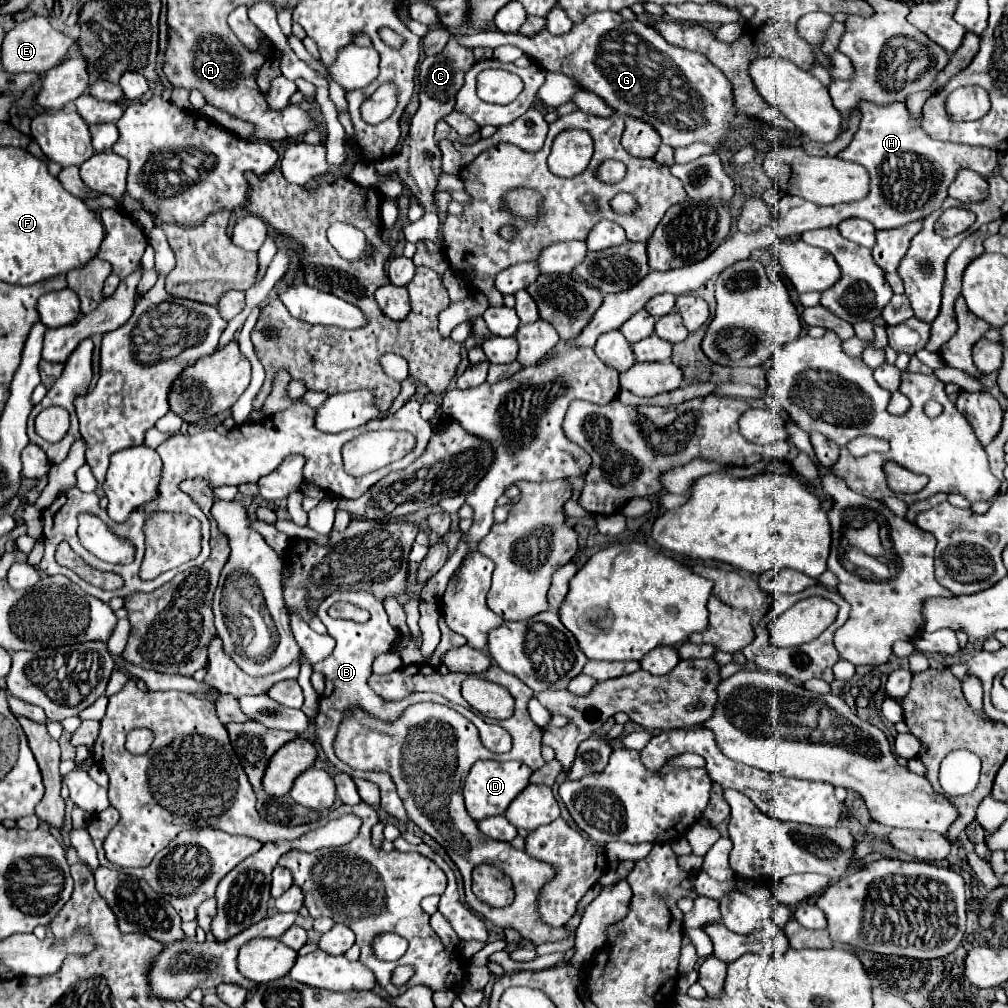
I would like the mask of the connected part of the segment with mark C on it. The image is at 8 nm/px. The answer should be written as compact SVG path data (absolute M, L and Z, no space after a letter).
M450 38L450 42L446 44L446 48L440 54L424 58L424 62L420 64L420 72L418 72L420 106L418 106L416 114L410 120L410 130L408 130L408 136L402 142L402 150L400 150L400 154L396 158L384 158L384 160L380 160L376 164L378 172L398 174L408 184L412 194L420 200L420 204L426 210L434 210L432 196L434 196L436 180L442 174L442 168L440 168L440 156L442 154L440 154L440 150L436 148L436 142L434 142L434 128L436 128L438 120L442 120L444 116L448 116L454 110L456 94L464 84L464 74L468 72L468 68L474 62L476 60L474 60L472 50L466 50L464 46L460 46L452 38Z

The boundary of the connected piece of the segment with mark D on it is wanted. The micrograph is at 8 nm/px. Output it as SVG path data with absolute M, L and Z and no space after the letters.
M478 760L470 774L466 776L464 784L464 800L468 814L478 822L488 816L504 814L508 804L528 786L532 770L522 762L496 762L496 760Z

